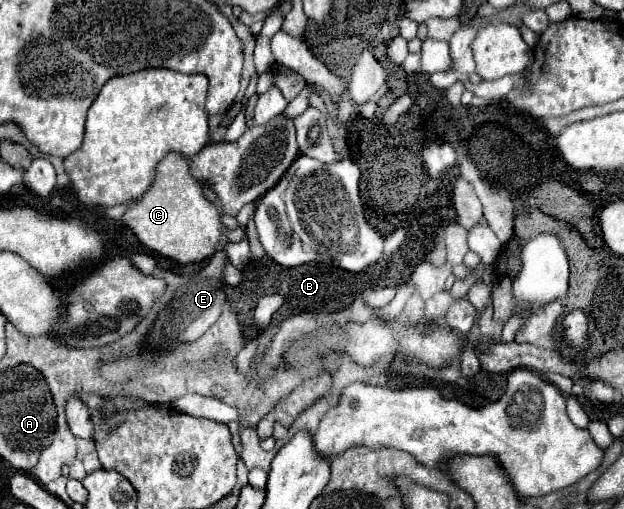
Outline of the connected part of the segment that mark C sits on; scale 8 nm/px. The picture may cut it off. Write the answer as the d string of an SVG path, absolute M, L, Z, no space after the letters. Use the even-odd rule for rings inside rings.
M170 152L160 162L154 184L144 194L142 202L122 216L122 222L134 230L144 246L180 264L202 262L216 252L218 242L238 242L244 236L242 228L224 228L218 208L204 196L200 182L190 172L190 160L178 152Z

